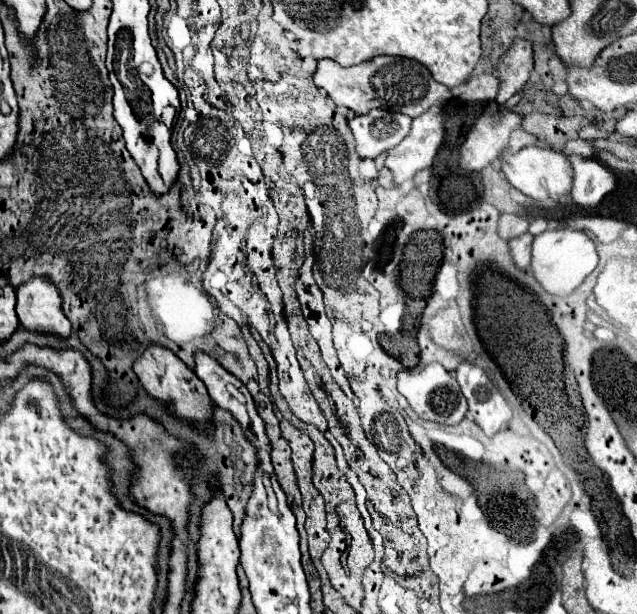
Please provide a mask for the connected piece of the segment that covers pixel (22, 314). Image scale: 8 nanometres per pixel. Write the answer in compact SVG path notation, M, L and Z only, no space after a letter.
M30 277L16 291L16 313L26 329L70 335L70 321L62 311L62 293L56 291L50 277Z

